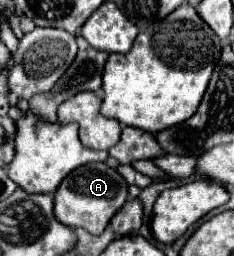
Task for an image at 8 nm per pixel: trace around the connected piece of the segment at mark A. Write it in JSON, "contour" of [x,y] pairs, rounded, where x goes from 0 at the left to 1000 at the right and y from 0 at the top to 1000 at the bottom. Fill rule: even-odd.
{"contour":[[[380,633],[372,648],[338,648],[338,664],[303,672],[235,742],[235,852],[295,891],[355,891],[389,914],[432,914],[491,828],[543,789],[543,711],[509,688],[509,672],[449,633]]]}

